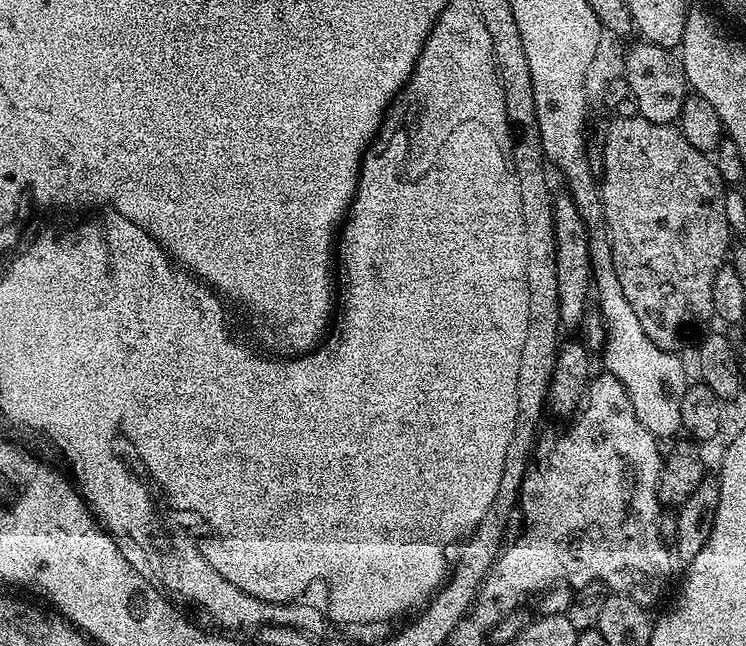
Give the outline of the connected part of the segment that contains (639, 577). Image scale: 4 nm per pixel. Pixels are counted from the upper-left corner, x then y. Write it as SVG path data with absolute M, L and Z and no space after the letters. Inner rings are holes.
M600 374L600 377L593 379L589 383L588 391L586 393L586 399L583 401L582 407L571 417L568 429L549 446L548 452L544 452L540 457L535 457L536 465L533 468L529 467L524 473L524 481L520 483L520 495L518 503L519 515L524 515L528 519L528 525L524 528L524 533L517 538L516 544L509 543L507 547L501 551L500 555L496 557L496 560L492 563L492 569L488 571L487 578L482 582L482 586L478 590L476 595L476 604L482 606L488 612L493 612L491 623L493 625L498 624L502 618L506 618L508 614L515 608L521 607L525 603L527 596L535 597L537 594L547 592L549 589L557 586L567 585L568 588L575 590L586 586L590 582L595 580L601 580L609 590L616 594L623 594L628 596L634 602L645 606L652 606L652 603L663 594L664 588L660 583L670 575L669 569L661 566L655 566L650 569L648 560L659 557L658 544L656 544L656 536L652 532L652 544L648 544L644 540L638 540L638 532L642 536L642 526L644 530L652 526L660 526L660 517L662 515L662 505L658 498L658 478L660 477L660 466L662 463L662 451L658 445L658 437L650 430L646 430L646 426L642 426L642 422L638 422L638 414L634 414L634 406L630 402L630 394L626 390L626 386L622 386L622 382L618 382L618 378L607 374ZM620 555L625 558L632 558L638 566L638 570L624 570L624 566L618 563Z

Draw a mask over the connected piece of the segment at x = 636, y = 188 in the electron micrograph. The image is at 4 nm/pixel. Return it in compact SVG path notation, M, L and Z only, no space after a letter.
M642 116L622 117L613 119L613 124L609 126L608 133L604 136L604 176L602 172L602 183L599 185L600 197L604 203L604 222L608 226L608 235L612 242L612 261L614 262L614 270L618 274L618 282L622 285L622 294L626 294L626 302L630 302L630 306L634 306L634 314L638 314L638 322L642 322L642 330L646 330L646 334L650 338L650 342L654 342L659 348L669 350L679 349L679 344L695 330L699 324L704 324L708 319L713 319L712 310L712 291L714 290L714 274L718 274L718 270L725 267L726 257L730 252L730 241L728 242L728 200L724 197L726 185L724 179L718 174L715 163L705 153L694 150L694 146L690 146L690 142L686 142L686 138L680 133L679 127L672 124L655 125L654 122L647 121Z

